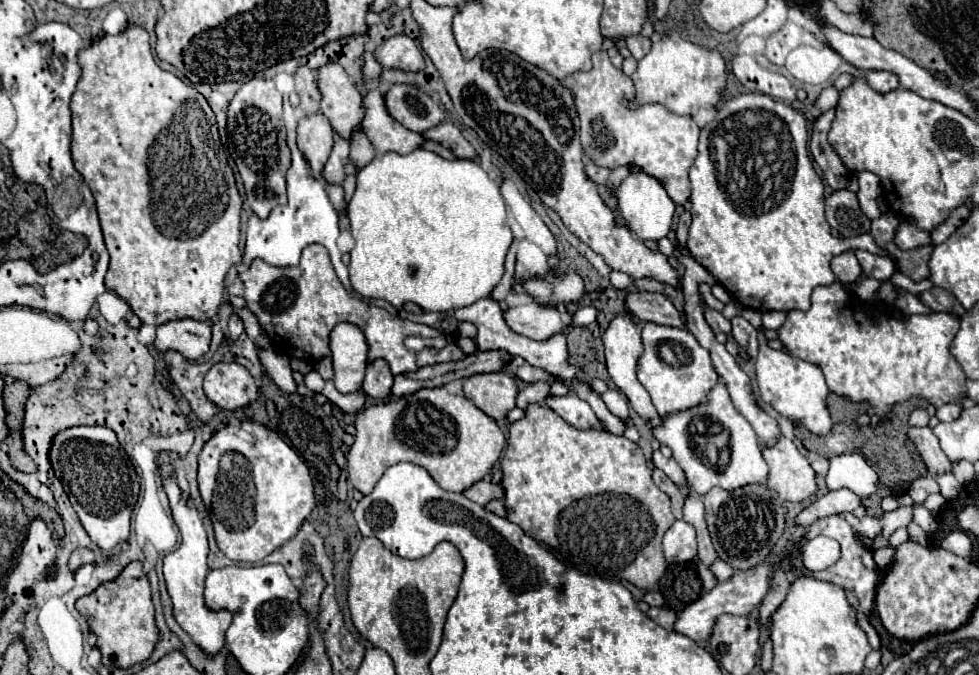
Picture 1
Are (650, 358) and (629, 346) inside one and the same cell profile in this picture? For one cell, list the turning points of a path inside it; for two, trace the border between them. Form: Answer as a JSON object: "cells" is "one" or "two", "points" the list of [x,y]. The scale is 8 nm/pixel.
{"cells":"two","points":[[639,323],[640,342],[643,344],[643,352],[637,361],[637,379],[648,391],[651,401],[660,416]]}

